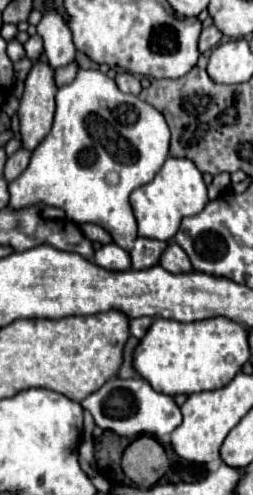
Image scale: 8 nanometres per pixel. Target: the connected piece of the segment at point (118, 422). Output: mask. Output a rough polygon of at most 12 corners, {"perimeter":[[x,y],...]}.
{"perimeter":[[140,376],[110,378],[80,404],[96,426],[166,440],[174,398]]}

